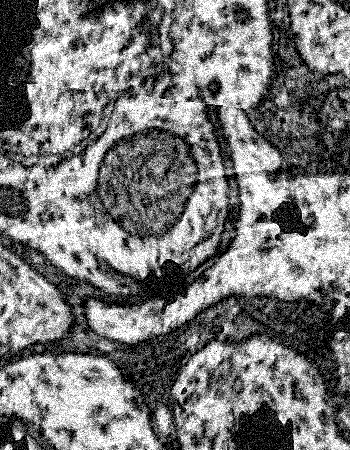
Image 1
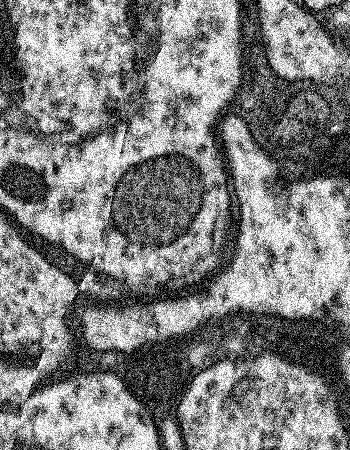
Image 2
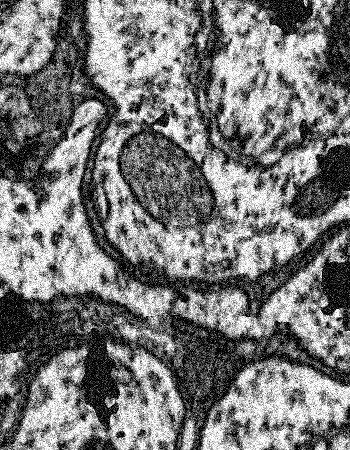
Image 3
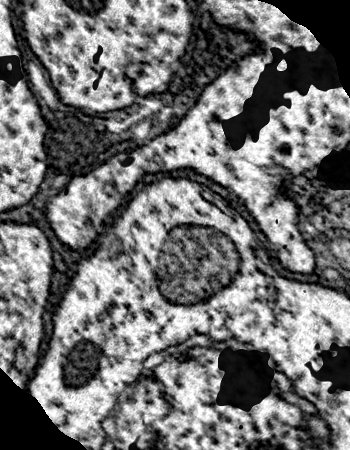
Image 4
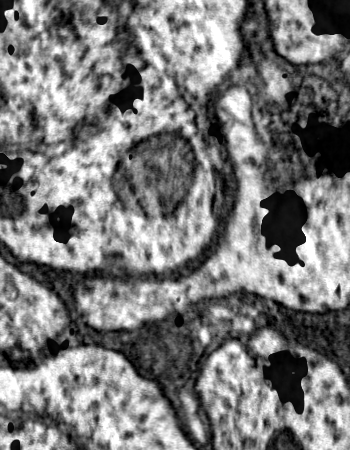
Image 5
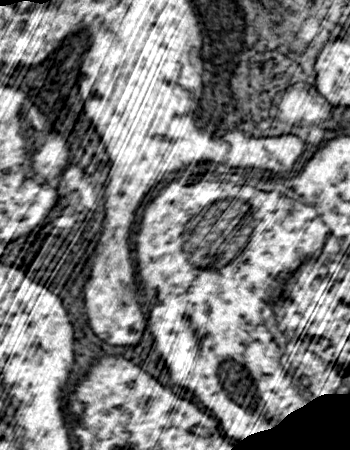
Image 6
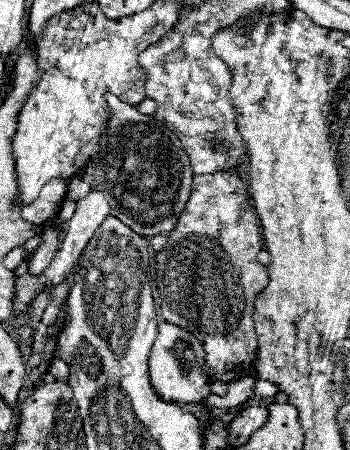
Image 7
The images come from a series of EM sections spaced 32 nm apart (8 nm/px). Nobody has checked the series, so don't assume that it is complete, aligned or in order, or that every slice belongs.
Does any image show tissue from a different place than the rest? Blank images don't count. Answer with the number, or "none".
7

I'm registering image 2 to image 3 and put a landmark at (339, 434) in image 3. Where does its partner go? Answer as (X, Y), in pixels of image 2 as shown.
(26, 449)

